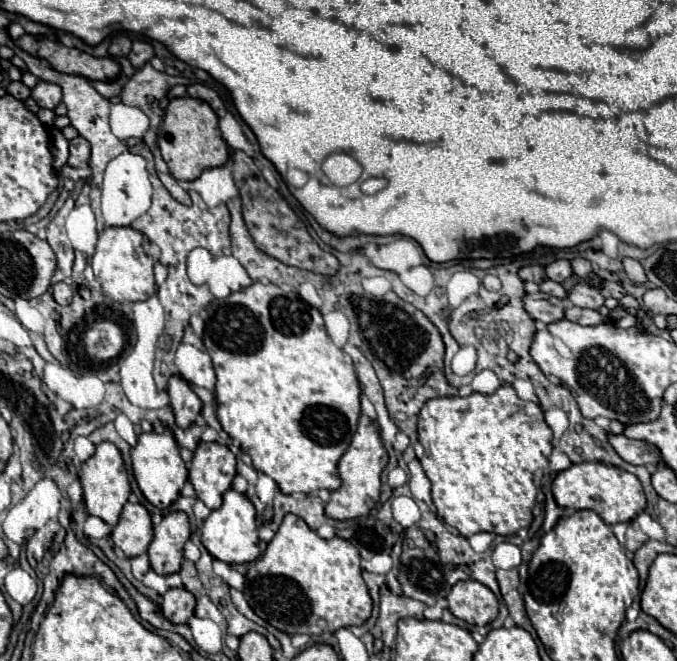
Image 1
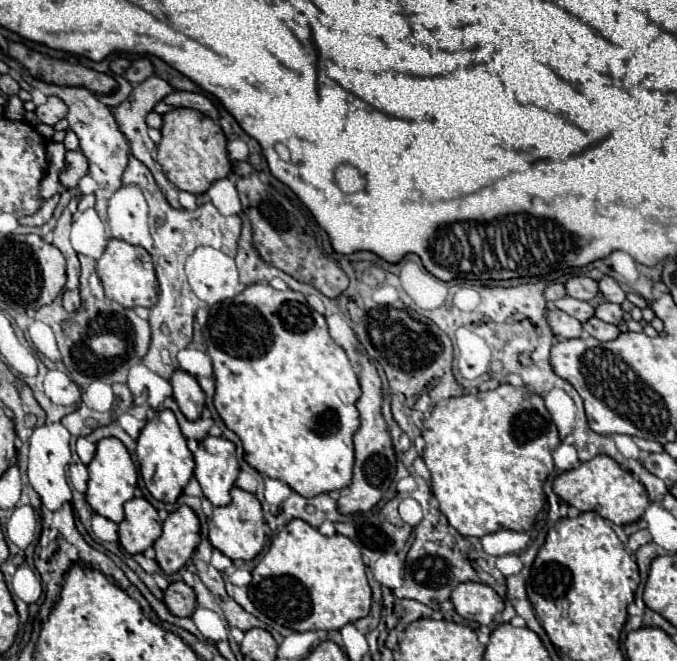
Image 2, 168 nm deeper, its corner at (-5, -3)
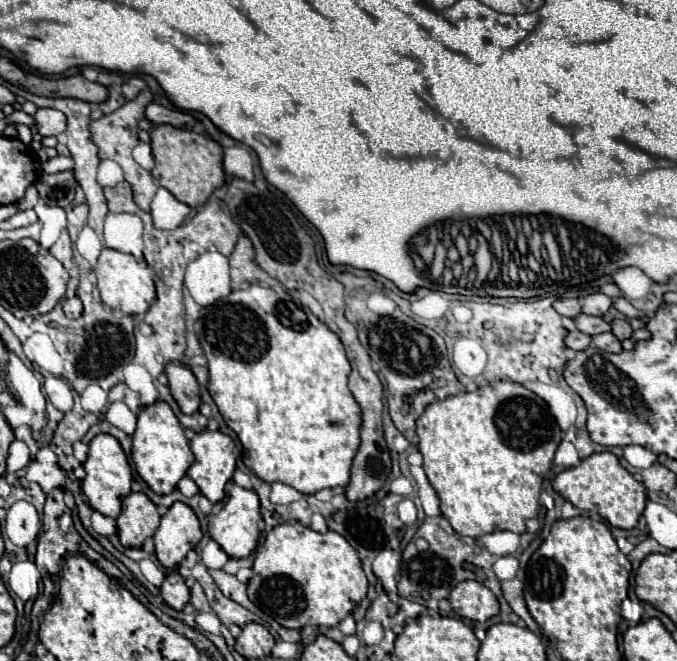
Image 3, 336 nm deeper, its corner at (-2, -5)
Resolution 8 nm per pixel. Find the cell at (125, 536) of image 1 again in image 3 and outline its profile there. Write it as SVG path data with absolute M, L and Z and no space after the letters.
M130 492L122 500L122 514L116 520L122 546L138 548L160 524L156 504L144 492Z

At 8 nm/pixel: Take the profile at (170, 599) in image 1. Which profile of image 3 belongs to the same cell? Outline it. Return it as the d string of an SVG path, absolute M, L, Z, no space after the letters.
M178 572L166 574L166 580L160 586L160 594L162 594L164 602L174 610L182 610L184 604L188 604L188 600L190 600L190 590Z

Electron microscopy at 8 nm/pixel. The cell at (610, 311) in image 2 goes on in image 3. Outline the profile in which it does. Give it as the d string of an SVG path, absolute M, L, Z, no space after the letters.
M614 320L614 322L612 322L612 334L614 334L618 340L632 338L632 326L628 324L628 320Z

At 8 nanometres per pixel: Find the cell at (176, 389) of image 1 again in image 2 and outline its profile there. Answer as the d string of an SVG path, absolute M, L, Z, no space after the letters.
M175 370L171 376L171 386L173 386L173 398L179 404L179 410L185 414L187 420L199 420L201 410L205 406L205 392L197 384L195 376Z

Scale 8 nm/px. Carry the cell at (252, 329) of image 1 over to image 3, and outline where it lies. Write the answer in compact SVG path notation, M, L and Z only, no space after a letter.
M250 284L244 290L234 290L228 298L208 306L204 312L204 354L208 358L208 370L210 370L210 382L208 382L208 392L214 398L220 414L224 416L226 424L238 434L242 442L242 460L244 464L264 482L282 482L298 492L304 494L316 494L322 488L336 488L336 486L346 486L350 480L350 464L352 458L360 446L360 406L354 400L352 392L348 390L348 374L350 374L350 362L346 358L344 346L340 338L324 324L320 322L306 306L302 306L298 300L292 300L288 292L276 292L270 286L262 284Z

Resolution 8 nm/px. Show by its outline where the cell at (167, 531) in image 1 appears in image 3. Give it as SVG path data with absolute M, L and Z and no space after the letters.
M174 502L154 534L158 562L168 570L176 568L184 556L196 548L200 538L202 530L194 510L184 502Z

